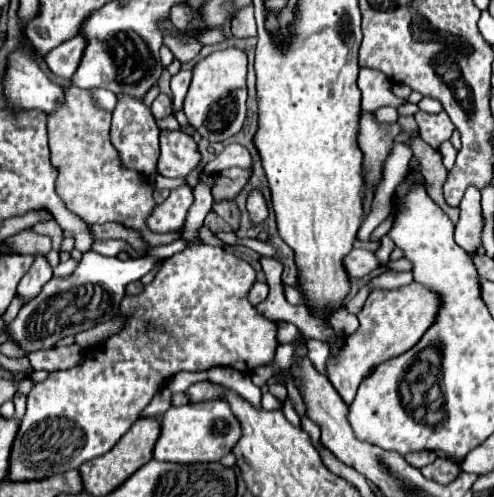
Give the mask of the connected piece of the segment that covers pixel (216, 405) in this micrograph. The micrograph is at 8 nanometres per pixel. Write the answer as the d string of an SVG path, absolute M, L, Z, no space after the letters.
M201 401L183 407L169 407L161 417L161 435L155 443L153 457L171 463L213 463L219 461L239 441L241 427L225 401Z

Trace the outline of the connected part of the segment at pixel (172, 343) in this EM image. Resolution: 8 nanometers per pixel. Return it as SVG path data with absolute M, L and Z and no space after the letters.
M203 181L193 189L193 193L195 201L189 207L181 233L181 239L189 245L181 253L175 253L163 261L161 271L149 285L145 285L143 293L123 299L121 313L129 317L127 325L117 335L109 337L101 349L87 351L81 365L49 373L49 377L35 385L27 395L27 411L19 423L19 431L11 447L7 471L9 481L47 479L79 469L85 461L105 455L139 419L139 413L163 387L165 379L177 371L205 371L215 365L225 365L235 367L241 373L251 373L259 365L271 365L275 361L275 351L279 345L275 323L259 315L245 299L255 281L255 271L245 259L201 241L199 227L211 211L213 195Z

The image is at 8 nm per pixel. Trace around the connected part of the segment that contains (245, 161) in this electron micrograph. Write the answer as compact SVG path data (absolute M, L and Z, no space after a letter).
M231 143L223 149L221 155L217 155L213 161L209 161L205 165L205 173L213 173L213 171L223 171L229 167L241 167L241 169L251 169L251 157L249 151L239 145L239 143Z

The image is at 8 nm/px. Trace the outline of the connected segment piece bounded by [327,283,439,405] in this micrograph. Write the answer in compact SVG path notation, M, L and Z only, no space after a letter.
M417 283L391 289L391 291L387 289L371 291L363 309L357 313L359 329L347 335L337 355L331 355L327 359L327 377L337 389L337 393L341 395L341 399L347 405L351 405L359 383L369 373L373 373L377 365L409 351L421 339L421 335L429 329L429 325L435 319L437 309L439 309L439 297Z

